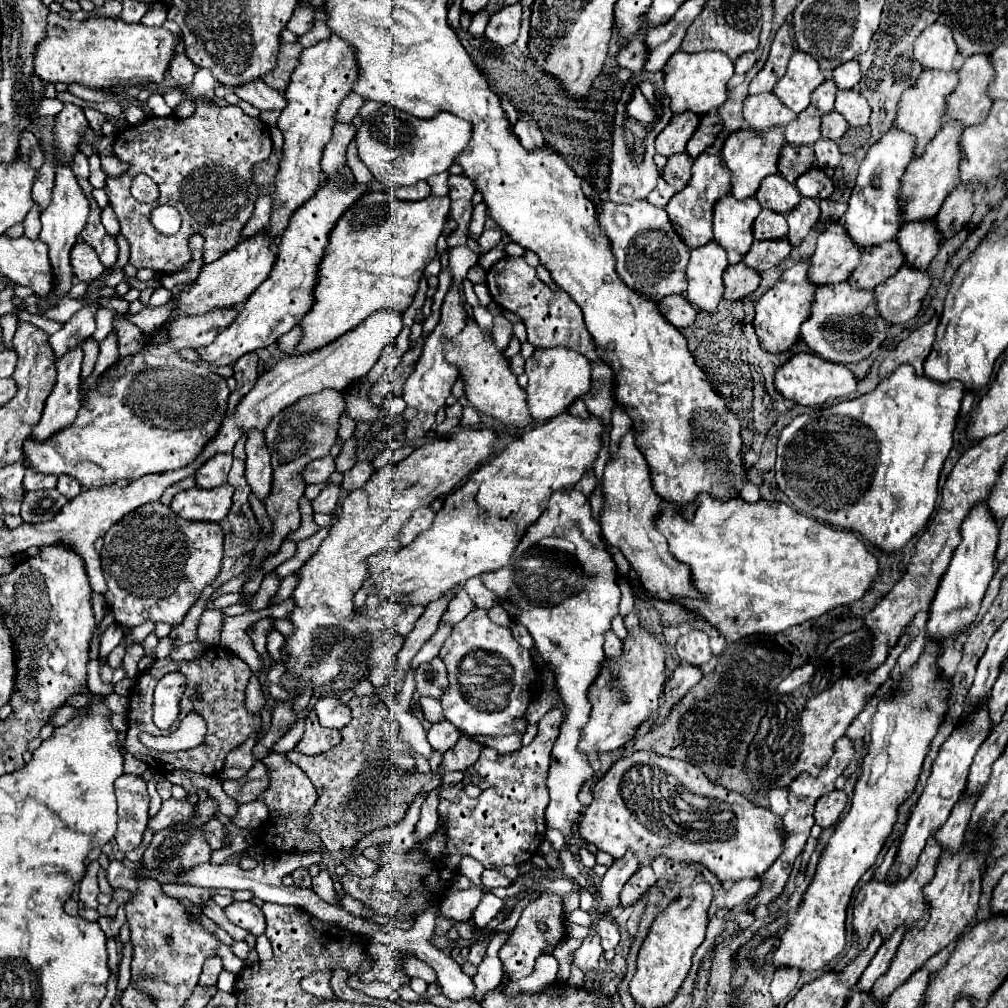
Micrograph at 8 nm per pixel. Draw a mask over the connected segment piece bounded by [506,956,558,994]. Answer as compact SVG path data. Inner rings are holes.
M540 956L534 972L528 978L506 984L506 994L514 994L518 990L544 988L556 980L556 974L558 974L558 960L554 956Z

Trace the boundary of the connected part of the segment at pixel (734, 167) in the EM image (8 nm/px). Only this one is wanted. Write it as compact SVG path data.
M774 128L774 132L764 132L762 136L754 136L750 130L738 130L732 132L722 148L722 160L726 168L732 172L732 190L730 194L736 200L744 200L748 196L754 196L760 188L760 182L770 176L778 174L778 152L784 144L784 128Z

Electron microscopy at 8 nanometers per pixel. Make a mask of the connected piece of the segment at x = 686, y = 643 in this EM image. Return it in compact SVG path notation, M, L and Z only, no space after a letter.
M690 630L688 634L678 638L678 656L684 664L700 666L712 660L712 652L708 646L708 634L702 630Z

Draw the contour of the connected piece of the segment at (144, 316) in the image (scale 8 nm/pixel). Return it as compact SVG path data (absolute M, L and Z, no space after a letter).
M168 302L168 304L158 306L158 308L146 306L138 314L126 314L126 318L132 324L136 324L142 332L154 332L156 328L160 328L168 320L168 316L172 314L172 310L174 310L174 304Z

